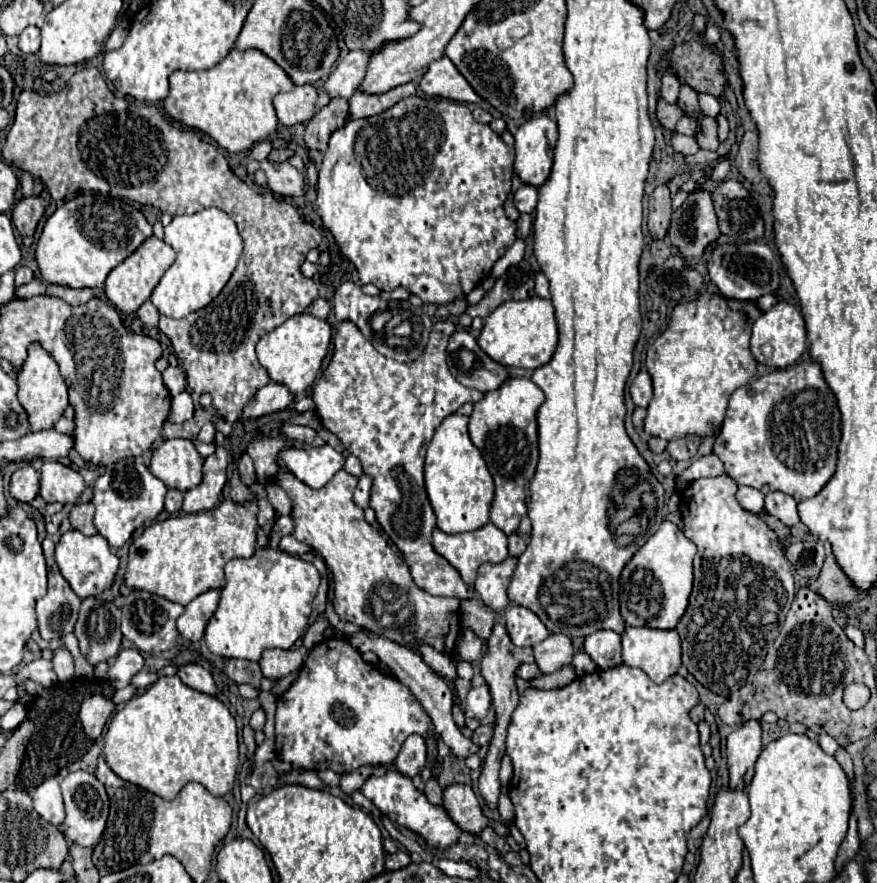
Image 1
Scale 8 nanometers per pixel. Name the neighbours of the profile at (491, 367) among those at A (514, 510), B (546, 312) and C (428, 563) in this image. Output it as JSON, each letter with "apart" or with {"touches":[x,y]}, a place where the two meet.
{"A":{"touches":[498,386]},"B":{"touches":[488,355]},"C":{"touches":[453,373]}}

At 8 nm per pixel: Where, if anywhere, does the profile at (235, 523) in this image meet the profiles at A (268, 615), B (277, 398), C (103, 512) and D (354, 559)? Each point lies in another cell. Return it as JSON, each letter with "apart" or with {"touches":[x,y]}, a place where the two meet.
{"A":{"touches":[232,559]},"B":"apart","C":{"touches":[148,524]},"D":"apart"}

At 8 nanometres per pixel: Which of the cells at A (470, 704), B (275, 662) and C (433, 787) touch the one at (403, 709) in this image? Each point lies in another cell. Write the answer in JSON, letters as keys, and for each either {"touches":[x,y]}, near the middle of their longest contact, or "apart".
{"A":"apart","B":{"touches":[305,661]},"C":"apart"}

